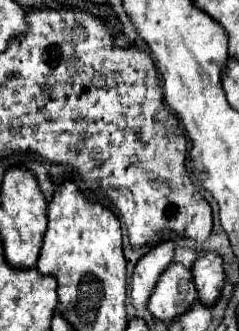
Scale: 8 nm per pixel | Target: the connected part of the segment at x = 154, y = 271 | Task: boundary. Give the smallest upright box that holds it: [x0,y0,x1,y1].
[131,241,175,309]

